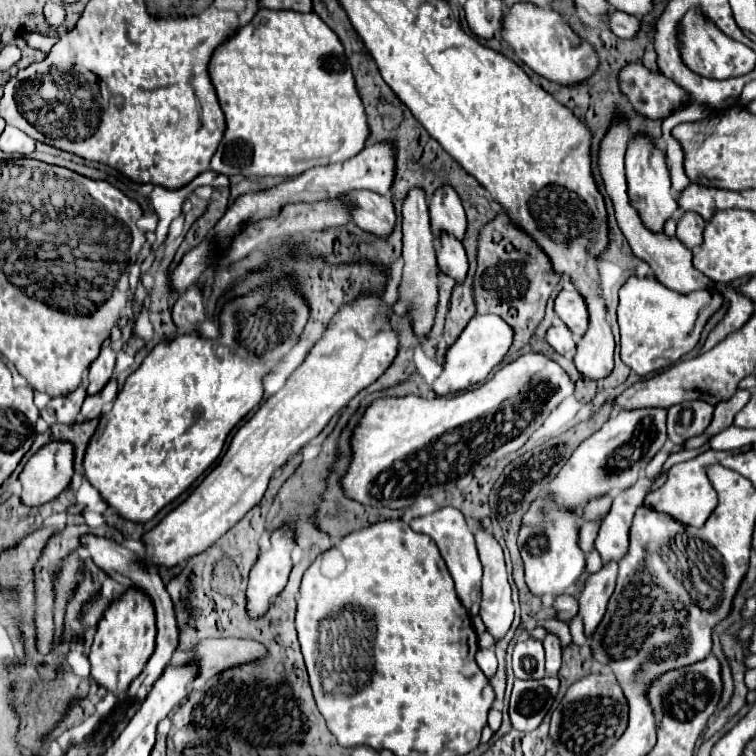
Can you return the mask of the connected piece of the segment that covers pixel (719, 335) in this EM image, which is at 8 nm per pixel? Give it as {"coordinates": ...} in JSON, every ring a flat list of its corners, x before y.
{"coordinates":[[729,291,729,295,725,295,725,297,731,301,731,307,729,307,725,319,709,333,709,337,707,337,707,341,705,341,703,349,701,349,701,353,711,351,711,349,713,349,719,341,723,341,729,333,739,331,739,329,749,321,749,317,753,315,753,303,751,303,747,297,741,297,741,295,735,293,735,291]]}

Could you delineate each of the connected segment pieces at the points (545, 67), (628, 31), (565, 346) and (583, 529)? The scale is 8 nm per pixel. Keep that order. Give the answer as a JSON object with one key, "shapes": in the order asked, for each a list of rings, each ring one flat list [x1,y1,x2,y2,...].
{"shapes":[[[515,3,503,13,501,37,513,47,515,55,523,63,527,63,535,73,561,85,585,81,587,77,593,75,599,63,595,49,583,39,579,39,573,33,573,29,567,23,563,23,559,13,541,9,533,3]],[[613,11,607,15,607,23,609,23,609,29,617,35,617,37,623,37,623,39,631,39,639,33,641,29,641,19,635,17,635,15,627,15,627,13,621,13,621,11]],[[555,323,549,331,547,331,547,343,559,353,559,355,567,355,571,351,575,351,575,339,569,333,569,327,565,323]],[[583,519,579,521,579,547,583,553,591,553,597,533,599,533,599,523,583,521]]]}

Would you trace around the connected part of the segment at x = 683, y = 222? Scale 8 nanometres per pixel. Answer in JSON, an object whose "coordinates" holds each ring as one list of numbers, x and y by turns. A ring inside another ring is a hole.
{"coordinates":[[683,213,677,221,677,239,689,249,697,249,703,243,703,231,705,221,697,213]]}

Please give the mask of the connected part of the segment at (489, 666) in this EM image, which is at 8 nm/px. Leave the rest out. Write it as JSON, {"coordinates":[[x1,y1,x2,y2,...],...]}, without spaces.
{"coordinates":[[479,649,475,655,475,659,480,669,487,674,494,674,498,662,495,653,490,649]]}

